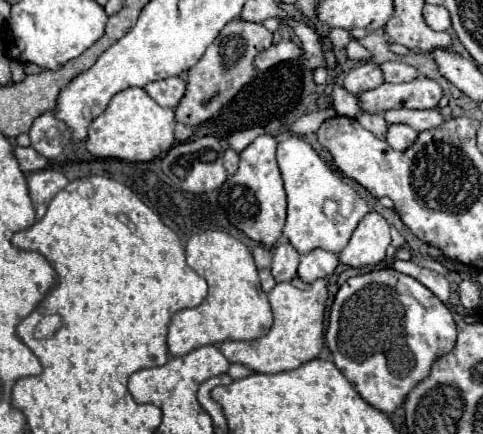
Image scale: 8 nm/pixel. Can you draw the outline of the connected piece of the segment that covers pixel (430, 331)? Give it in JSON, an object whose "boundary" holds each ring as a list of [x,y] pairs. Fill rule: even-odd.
{"boundary":[[[378,269],[350,277],[336,293],[326,331],[326,345],[334,357],[334,365],[348,377],[364,401],[384,413],[392,413],[404,401],[410,389],[428,375],[432,363],[454,347],[456,338],[457,326],[450,309],[414,277],[394,269]]]}

